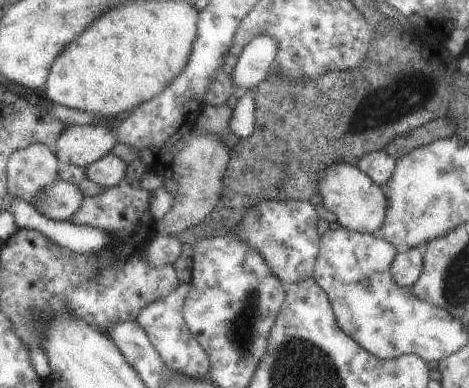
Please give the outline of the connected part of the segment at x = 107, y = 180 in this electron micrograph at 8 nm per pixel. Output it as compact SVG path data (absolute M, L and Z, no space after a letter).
M108 152L104 157L90 163L84 168L86 179L93 181L100 187L116 185L120 179L124 179L128 163Z

